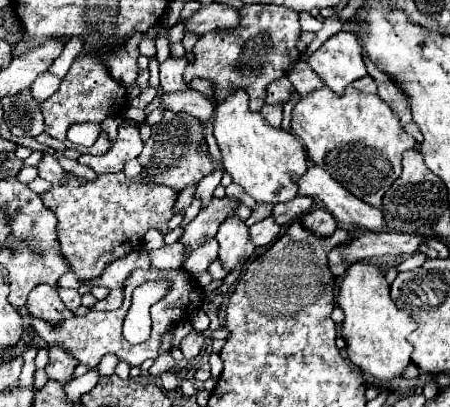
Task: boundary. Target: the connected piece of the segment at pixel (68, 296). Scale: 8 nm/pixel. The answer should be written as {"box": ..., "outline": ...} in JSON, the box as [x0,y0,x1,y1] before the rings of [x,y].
{"box":[59,289,81,311],"outline":[[[59,289],[59,297],[71,311],[75,311],[81,305],[81,295],[77,289]]]}

